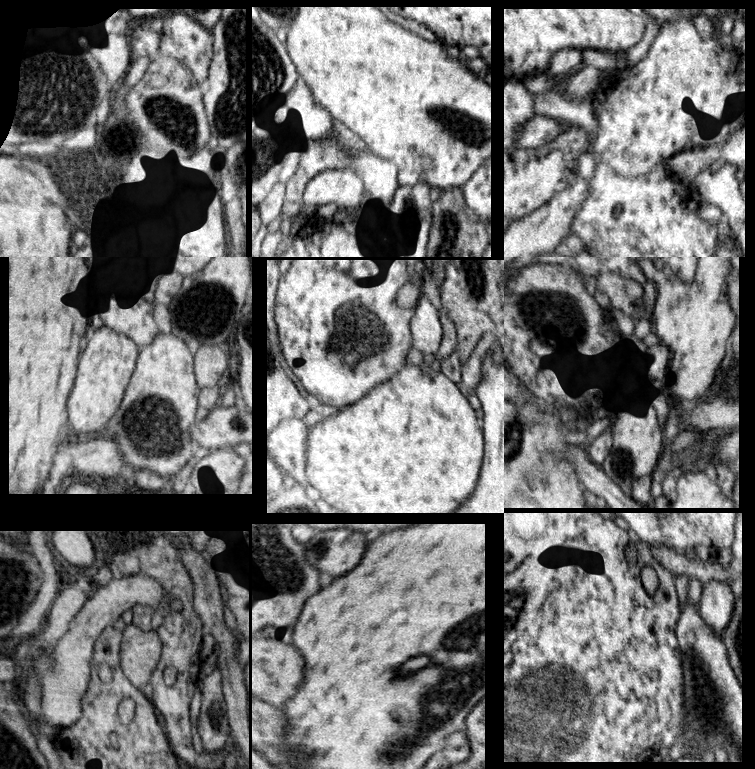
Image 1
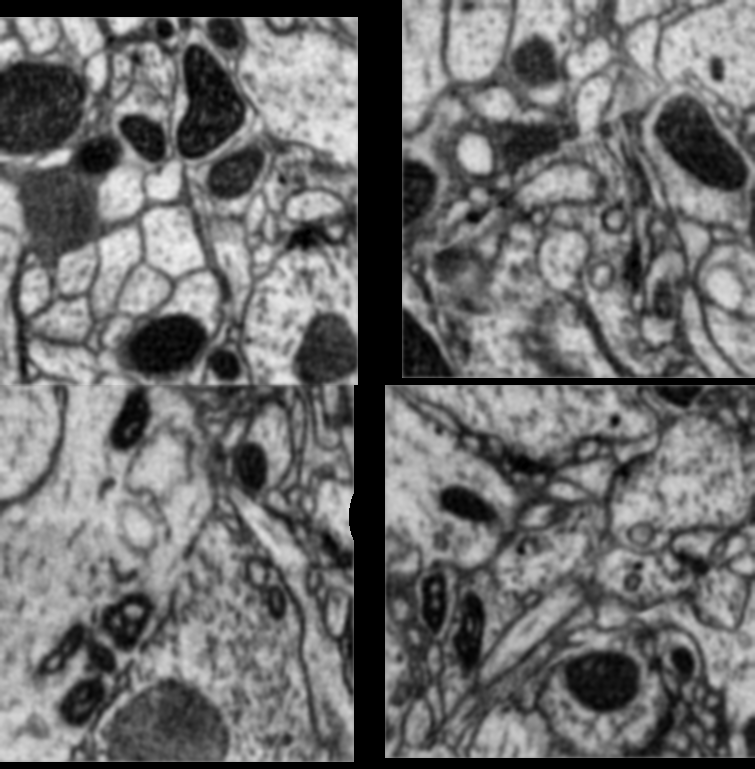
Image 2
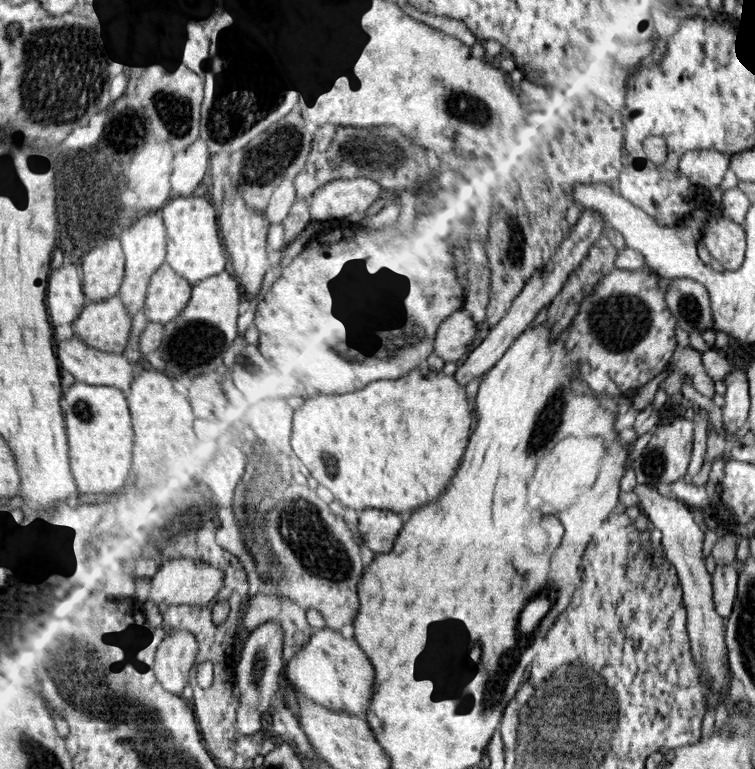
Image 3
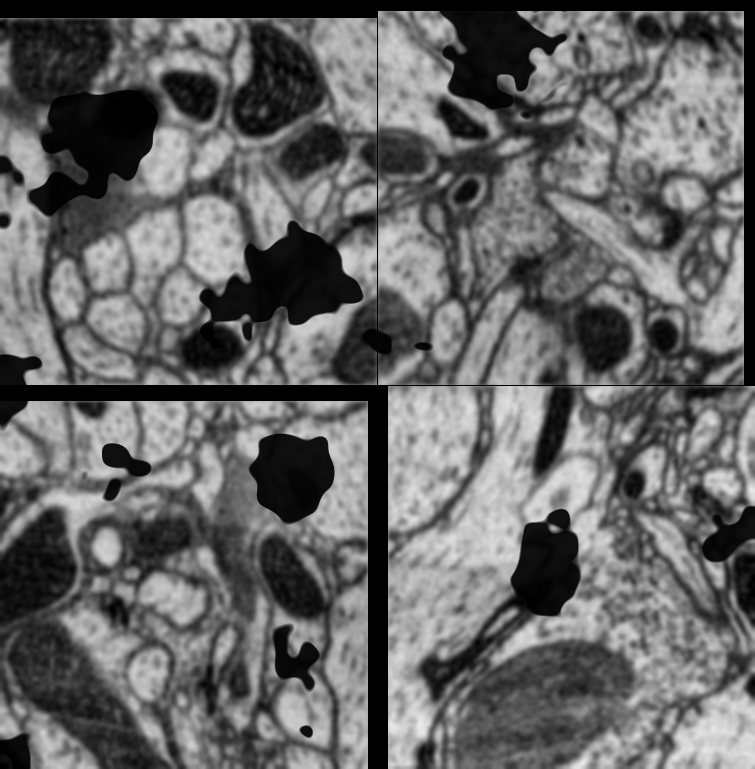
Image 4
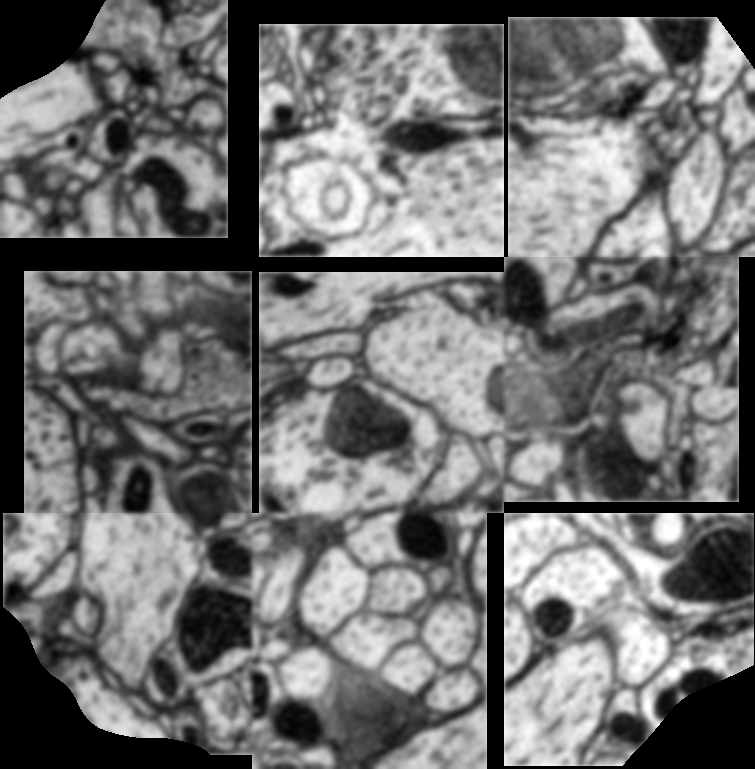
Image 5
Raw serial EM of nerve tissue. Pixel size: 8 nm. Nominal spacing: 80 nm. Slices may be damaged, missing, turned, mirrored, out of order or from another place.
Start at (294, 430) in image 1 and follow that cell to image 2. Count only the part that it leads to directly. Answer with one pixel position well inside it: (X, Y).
(641, 43)

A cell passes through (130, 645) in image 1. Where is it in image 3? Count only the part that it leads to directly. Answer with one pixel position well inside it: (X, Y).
(177, 655)

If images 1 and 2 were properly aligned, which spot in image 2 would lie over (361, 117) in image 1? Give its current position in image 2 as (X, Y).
(328, 144)

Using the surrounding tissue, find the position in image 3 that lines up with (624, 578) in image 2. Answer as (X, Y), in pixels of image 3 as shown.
(644, 197)

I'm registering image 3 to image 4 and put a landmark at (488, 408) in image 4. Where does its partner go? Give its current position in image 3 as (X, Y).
(478, 397)

